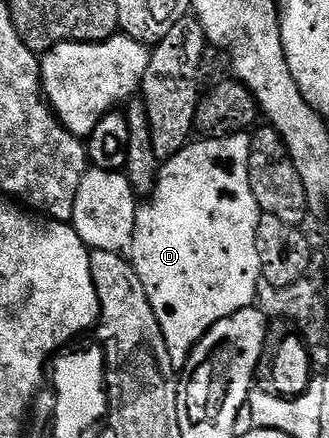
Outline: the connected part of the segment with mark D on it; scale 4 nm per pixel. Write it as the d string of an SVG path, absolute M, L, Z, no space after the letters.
M241 132L231 134L229 137L225 138L211 138L209 140L206 139L193 139L190 140L187 145L185 145L181 151L179 151L174 157L166 160L164 164L158 168L157 171L157 183L153 187L153 192L151 196L148 198L149 201L146 203L138 204L137 207L137 218L135 219L135 227L133 228L133 243L129 246L127 253L131 258L131 264L133 266L133 270L137 272L139 275L139 283L143 283L143 291L149 302L151 303L151 307L155 311L155 319L159 319L159 327L161 328L161 334L163 335L163 339L166 340L167 351L170 353L171 363L173 364L173 368L177 371L184 370L185 364L189 362L189 353L196 347L201 341L201 336L212 327L215 323L219 323L219 319L227 319L227 315L235 315L239 311L243 311L244 309L250 308L257 300L257 287L263 281L261 275L261 264L259 263L259 247L257 246L257 228L259 227L259 219L261 218L262 211L257 206L257 200L255 199L255 195L251 191L251 179L249 178L249 143L251 137L248 132Z

